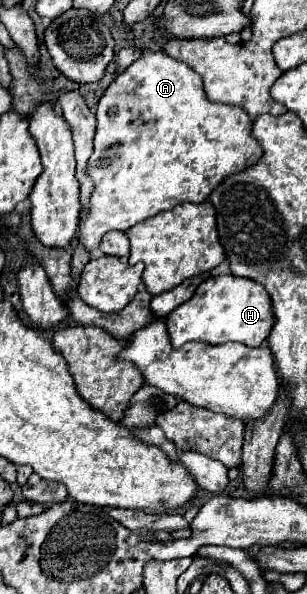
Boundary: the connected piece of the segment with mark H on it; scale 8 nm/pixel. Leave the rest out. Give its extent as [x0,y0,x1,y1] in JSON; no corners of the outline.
[150,274,274,348]

